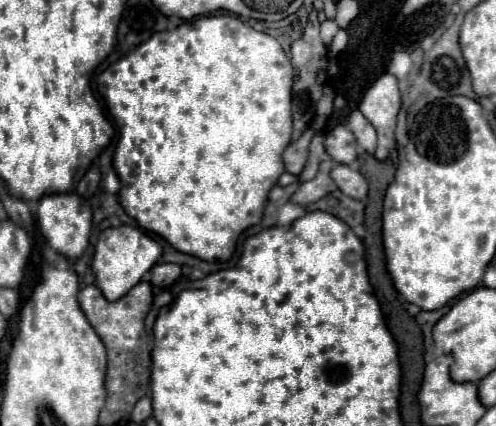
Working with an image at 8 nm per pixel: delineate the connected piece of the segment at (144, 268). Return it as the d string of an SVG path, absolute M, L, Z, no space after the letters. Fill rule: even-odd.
M118 226L118 228L106 228L94 250L94 260L92 260L92 270L96 274L96 284L100 286L102 294L108 300L122 298L136 282L142 280L142 276L158 262L162 256L162 246L152 240L144 230L134 228L134 226Z

